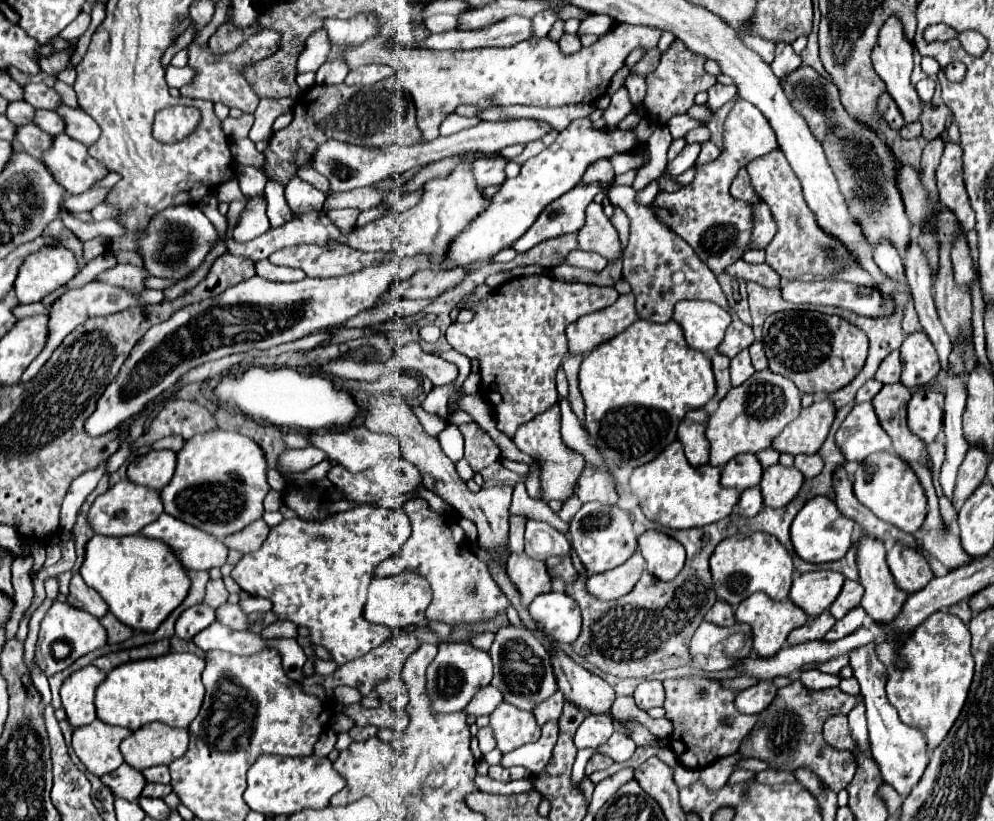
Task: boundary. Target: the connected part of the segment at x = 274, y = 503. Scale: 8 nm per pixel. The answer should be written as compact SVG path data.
M270 489L268 495L266 495L266 499L264 499L264 509L266 509L266 511L278 511L280 505L282 505L282 501L280 501L280 491Z

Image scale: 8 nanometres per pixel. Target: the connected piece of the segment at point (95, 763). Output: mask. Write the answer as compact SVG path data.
M96 719L94 723L80 727L72 735L72 749L92 775L104 775L118 769L124 759L120 755L120 741L132 731L124 727L112 727Z

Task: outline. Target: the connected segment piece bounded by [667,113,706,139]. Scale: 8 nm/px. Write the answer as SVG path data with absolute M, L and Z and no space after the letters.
M685 113L674 116L670 119L667 123L667 127L669 128L670 133L672 133L672 137L676 139L676 137L684 137L690 129L696 129L696 127L706 127L706 123L704 123L704 121L694 121L694 119L691 119Z

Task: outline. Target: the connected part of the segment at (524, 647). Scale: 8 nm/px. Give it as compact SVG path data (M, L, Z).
M514 625L502 627L496 633L494 645L490 649L490 657L494 661L494 679L490 685L500 689L504 701L516 705L518 709L526 709L532 713L544 699L552 697L558 691L558 683L552 671L552 661L548 651L530 633L522 631L520 627Z

